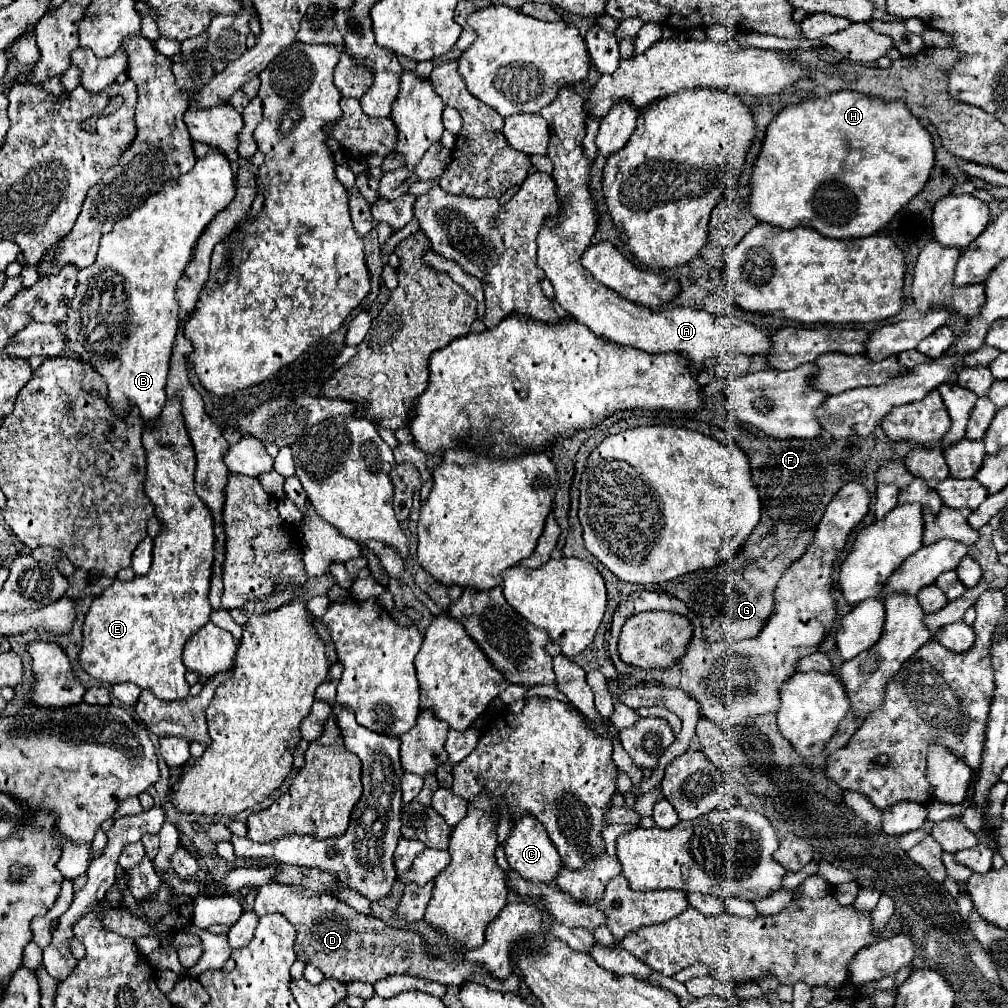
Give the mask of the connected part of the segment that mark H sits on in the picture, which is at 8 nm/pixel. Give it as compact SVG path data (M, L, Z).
M841 90L827 98L803 100L785 106L767 126L761 154L751 174L749 210L759 222L791 230L795 226L815 228L827 238L873 236L915 198L929 180L935 164L931 134L911 114L903 100L883 100Z

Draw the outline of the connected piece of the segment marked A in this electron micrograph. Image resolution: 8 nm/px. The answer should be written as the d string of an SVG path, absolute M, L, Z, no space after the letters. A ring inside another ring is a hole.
M569 86L559 88L557 98L541 110L541 116L551 128L551 140L547 156L553 162L553 180L557 184L557 196L563 204L563 212L553 220L549 218L537 236L537 264L543 268L545 276L555 288L555 300L573 314L573 318L589 326L597 336L633 346L637 350L659 354L677 352L691 362L703 362L707 358L721 358L727 354L767 354L771 330L763 326L753 326L739 318L713 316L705 310L695 308L671 308L671 310L651 310L637 306L617 292L601 286L583 266L581 254L589 248L591 238L597 230L595 208L589 196L591 164L583 156L581 140L585 138L585 100Z

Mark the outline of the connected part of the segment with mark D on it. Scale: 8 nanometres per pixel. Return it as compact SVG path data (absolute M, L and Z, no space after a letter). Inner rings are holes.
M281 882L265 884L259 888L257 900L255 900L255 914L265 916L273 912L283 914L295 928L297 960L317 966L327 980L333 978L343 984L349 984L355 980L375 984L377 980L391 974L407 974L415 966L411 962L411 946L417 946L417 976L435 980L445 986L449 984L461 986L471 974L481 974L477 972L477 968L469 968L465 960L453 958L447 962L447 960L433 958L427 952L427 946L423 944L419 934L391 928L375 916L359 914L345 902L325 892L315 892L303 886L281 884ZM425 970L429 972L429 976L423 974Z

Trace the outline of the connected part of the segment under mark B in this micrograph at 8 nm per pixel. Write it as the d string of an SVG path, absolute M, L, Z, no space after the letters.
M209 152L207 156L197 158L193 170L179 176L177 180L169 180L161 192L149 196L141 208L119 220L109 234L101 236L101 248L97 252L95 264L77 274L77 292L63 324L67 350L77 354L81 362L91 364L103 376L109 390L109 406L113 412L117 412L119 418L127 418L133 406L139 408L139 416L145 428L161 416L167 400L165 384L179 318L175 284L191 260L193 246L203 234L205 226L215 218L217 212L225 210L233 198L235 178L229 160L219 152Z

